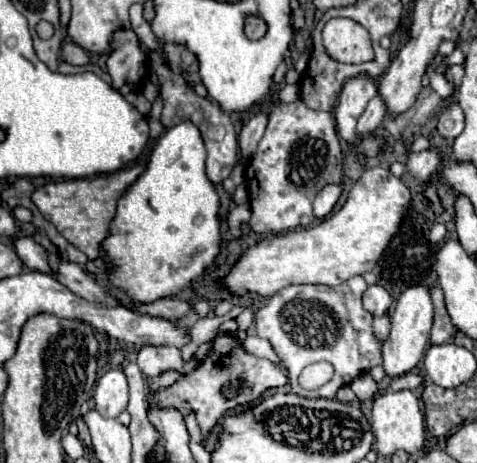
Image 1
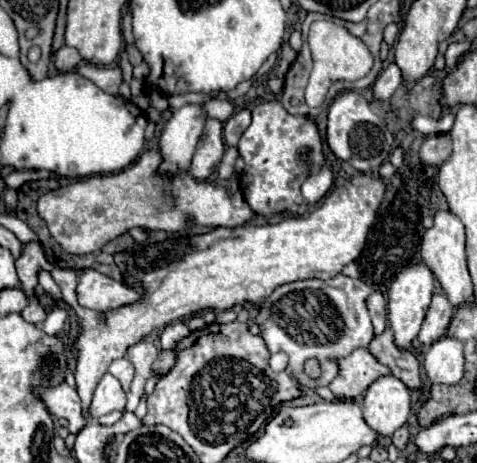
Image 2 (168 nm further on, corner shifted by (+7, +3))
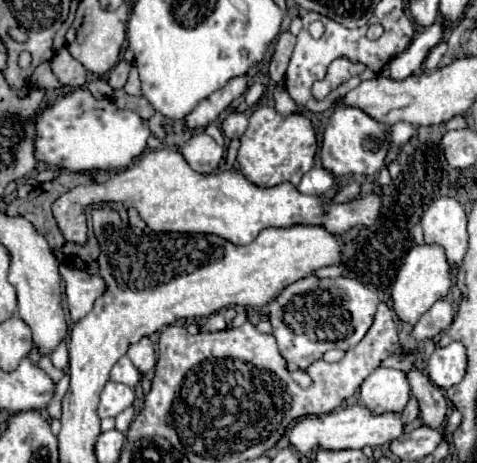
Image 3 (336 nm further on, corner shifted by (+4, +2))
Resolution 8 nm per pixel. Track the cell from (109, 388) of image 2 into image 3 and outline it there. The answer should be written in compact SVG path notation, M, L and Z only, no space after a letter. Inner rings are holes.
M108 381L106 387L102 389L100 395L100 405L98 405L98 417L116 417L122 413L126 407L134 403L134 389L130 389L124 383Z

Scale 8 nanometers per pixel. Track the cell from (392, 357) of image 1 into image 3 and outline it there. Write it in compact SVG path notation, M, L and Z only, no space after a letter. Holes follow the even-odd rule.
M420 245L410 249L410 253L404 259L404 265L400 267L396 275L396 283L392 287L392 299L394 299L394 311L400 317L400 321L416 325L416 321L442 297L448 295L452 285L450 265L446 261L444 249L440 245Z

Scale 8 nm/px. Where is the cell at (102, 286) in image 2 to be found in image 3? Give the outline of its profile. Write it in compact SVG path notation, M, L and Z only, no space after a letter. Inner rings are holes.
M60 265L60 275L66 285L66 303L70 317L72 321L78 321L86 313L90 313L94 301L106 293L106 281L98 273L90 275L66 265Z

